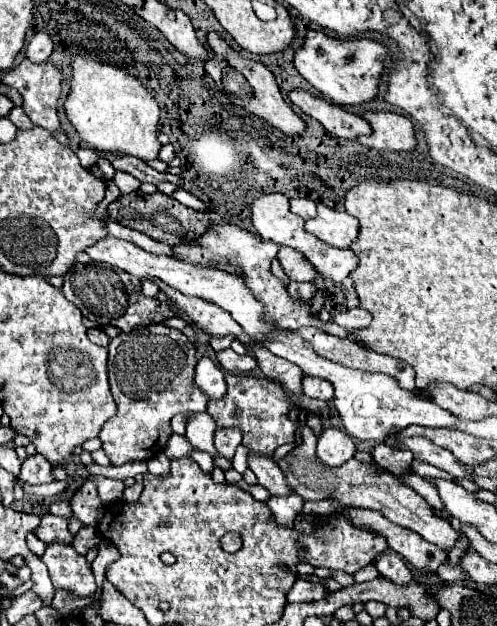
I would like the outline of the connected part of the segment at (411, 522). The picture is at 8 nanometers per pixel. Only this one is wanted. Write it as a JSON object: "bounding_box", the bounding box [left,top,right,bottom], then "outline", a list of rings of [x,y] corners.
{"bounding_box":[277,406,459,551],"outline":[[[297,406],[291,408],[289,419],[293,421],[301,435],[303,435],[303,443],[297,445],[291,453],[287,453],[277,465],[283,469],[283,473],[287,475],[289,485],[295,489],[297,495],[301,495],[305,501],[319,501],[319,499],[335,499],[343,505],[349,507],[365,507],[365,509],[373,509],[383,513],[389,521],[407,527],[415,533],[419,533],[423,539],[427,539],[429,543],[439,545],[443,551],[449,551],[455,541],[459,539],[457,531],[451,527],[451,523],[447,519],[441,519],[437,515],[433,515],[431,507],[427,505],[427,501],[417,495],[411,487],[401,485],[391,473],[387,471],[375,471],[371,465],[357,461],[355,457],[349,459],[345,465],[341,467],[325,467],[325,463],[321,463],[315,455],[315,435],[307,425],[299,425],[298,414],[300,410]]]}

